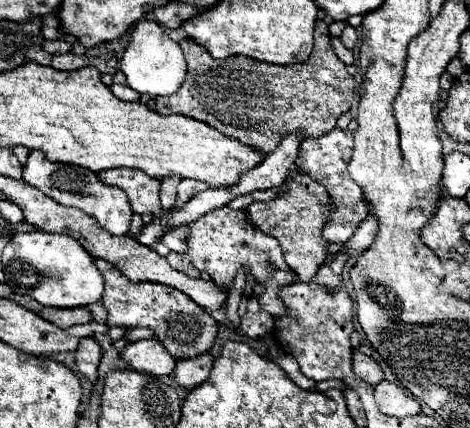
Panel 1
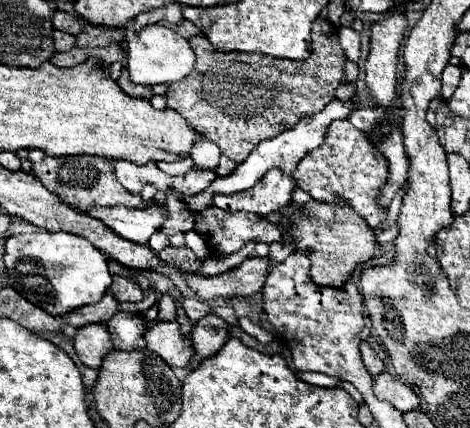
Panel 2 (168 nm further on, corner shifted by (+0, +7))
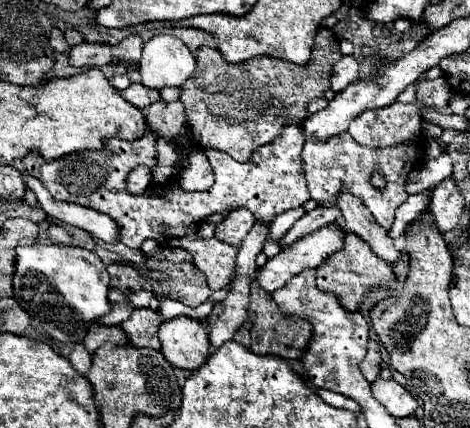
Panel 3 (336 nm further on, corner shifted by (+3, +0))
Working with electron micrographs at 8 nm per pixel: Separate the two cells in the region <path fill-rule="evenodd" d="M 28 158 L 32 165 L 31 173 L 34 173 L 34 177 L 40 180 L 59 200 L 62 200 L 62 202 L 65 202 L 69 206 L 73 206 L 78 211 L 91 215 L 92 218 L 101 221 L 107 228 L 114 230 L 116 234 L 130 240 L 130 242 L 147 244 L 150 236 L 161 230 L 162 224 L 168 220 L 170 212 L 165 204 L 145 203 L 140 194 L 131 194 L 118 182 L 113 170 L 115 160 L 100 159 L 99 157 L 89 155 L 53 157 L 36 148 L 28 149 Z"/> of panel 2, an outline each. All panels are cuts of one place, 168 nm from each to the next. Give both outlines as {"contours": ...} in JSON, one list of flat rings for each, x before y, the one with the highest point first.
{"contours":[[[28,149,28,158,32,165,31,173,40,180,50,192,53,192,59,200,78,211,91,211,96,207,124,206,131,209,142,209,149,206,140,194,131,194,118,182,113,170,112,159,100,159,89,155,71,155,53,157,48,156,42,150]],[[151,203,142,209,125,208,124,206,96,207,87,211,92,218,104,223,116,234,135,242,147,244,155,232,168,220,170,212,165,204]]]}

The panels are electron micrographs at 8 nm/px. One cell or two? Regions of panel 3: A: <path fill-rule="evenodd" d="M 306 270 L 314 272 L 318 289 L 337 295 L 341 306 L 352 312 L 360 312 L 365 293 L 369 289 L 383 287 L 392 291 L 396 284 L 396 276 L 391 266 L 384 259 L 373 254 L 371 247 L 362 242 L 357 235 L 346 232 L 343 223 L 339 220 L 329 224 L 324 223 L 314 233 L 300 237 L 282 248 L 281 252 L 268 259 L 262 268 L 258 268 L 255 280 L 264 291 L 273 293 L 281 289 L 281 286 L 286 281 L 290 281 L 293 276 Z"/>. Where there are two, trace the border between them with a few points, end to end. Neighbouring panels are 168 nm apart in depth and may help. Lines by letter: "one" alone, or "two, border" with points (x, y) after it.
A: two, border (346, 232), (342, 247), (328, 257), (314, 272)

